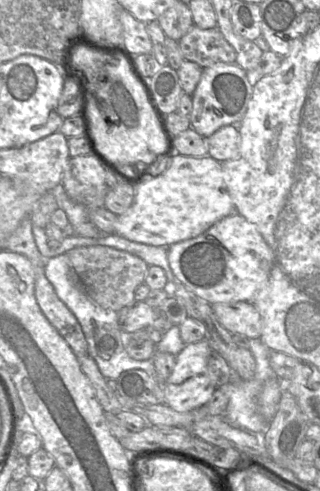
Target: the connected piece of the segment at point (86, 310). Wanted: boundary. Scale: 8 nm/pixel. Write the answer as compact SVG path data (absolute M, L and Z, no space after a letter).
M32 225L32 234L40 254L47 259L45 264L45 277L52 284L59 299L77 318L87 341L88 355L95 360L101 374L106 379L117 380L123 372L128 370L141 369L146 372L154 370L152 359L138 361L131 358L126 352L125 348L131 340L131 333L121 330L118 325L117 312L96 304L84 288L79 287L72 281L72 268L66 253L76 247L98 245L98 239L91 239L91 237L79 235L65 235L60 246L55 250L51 250L48 246L48 237L45 229Z

